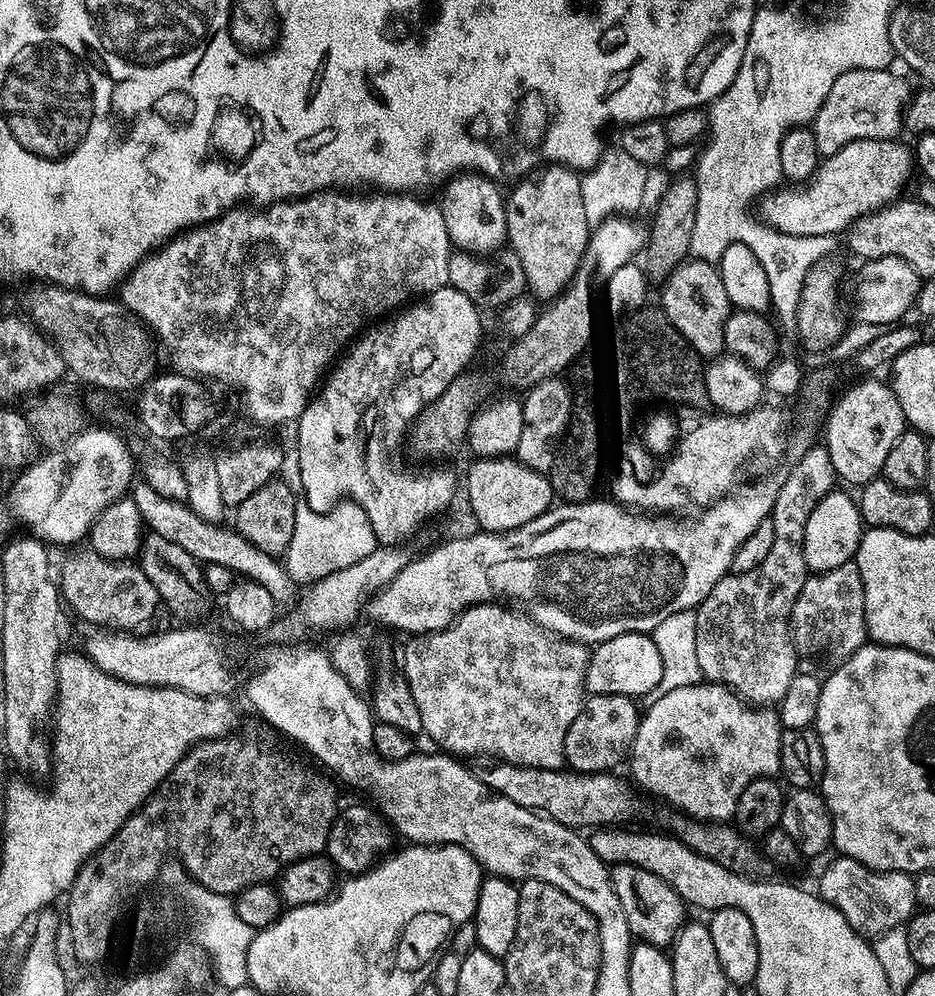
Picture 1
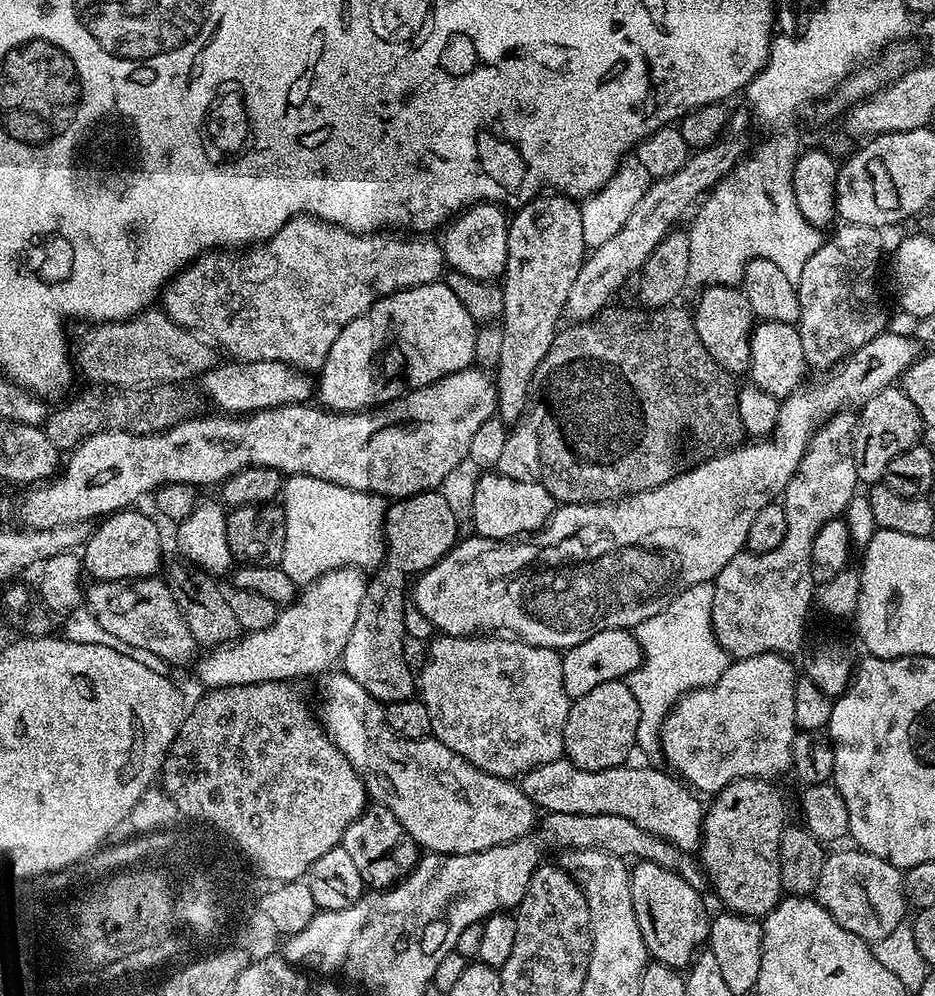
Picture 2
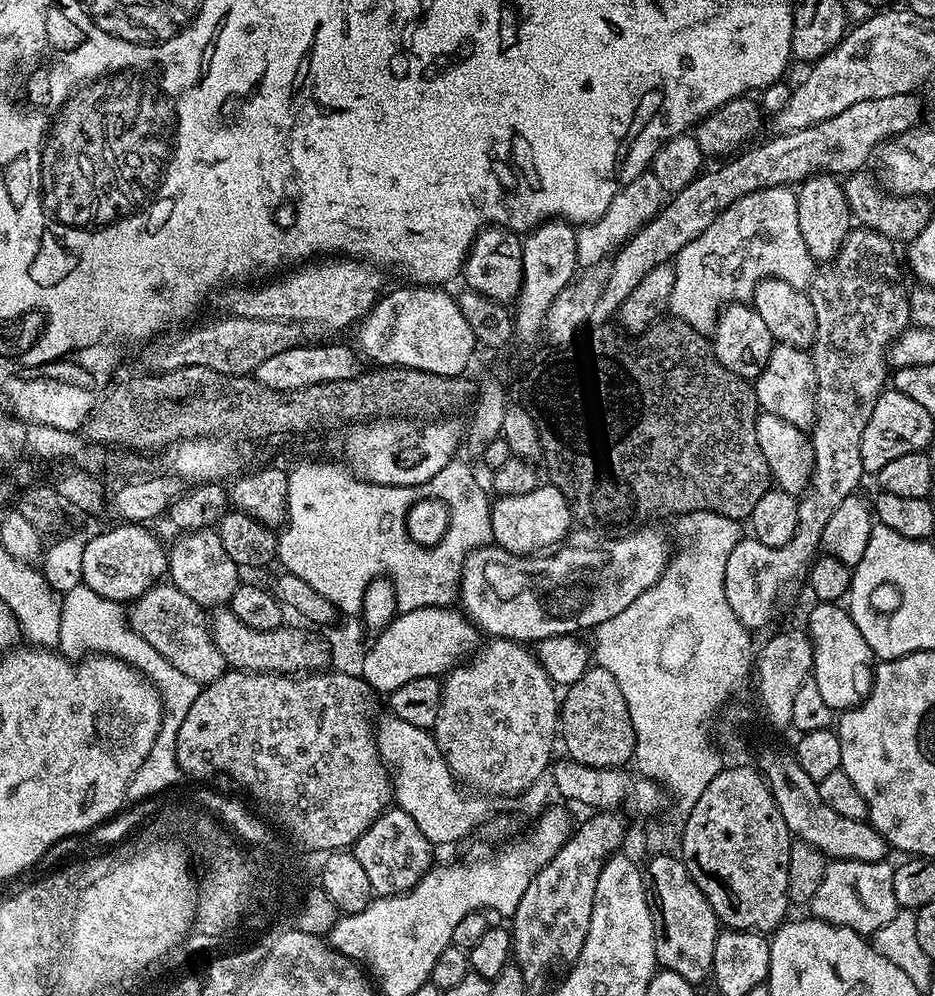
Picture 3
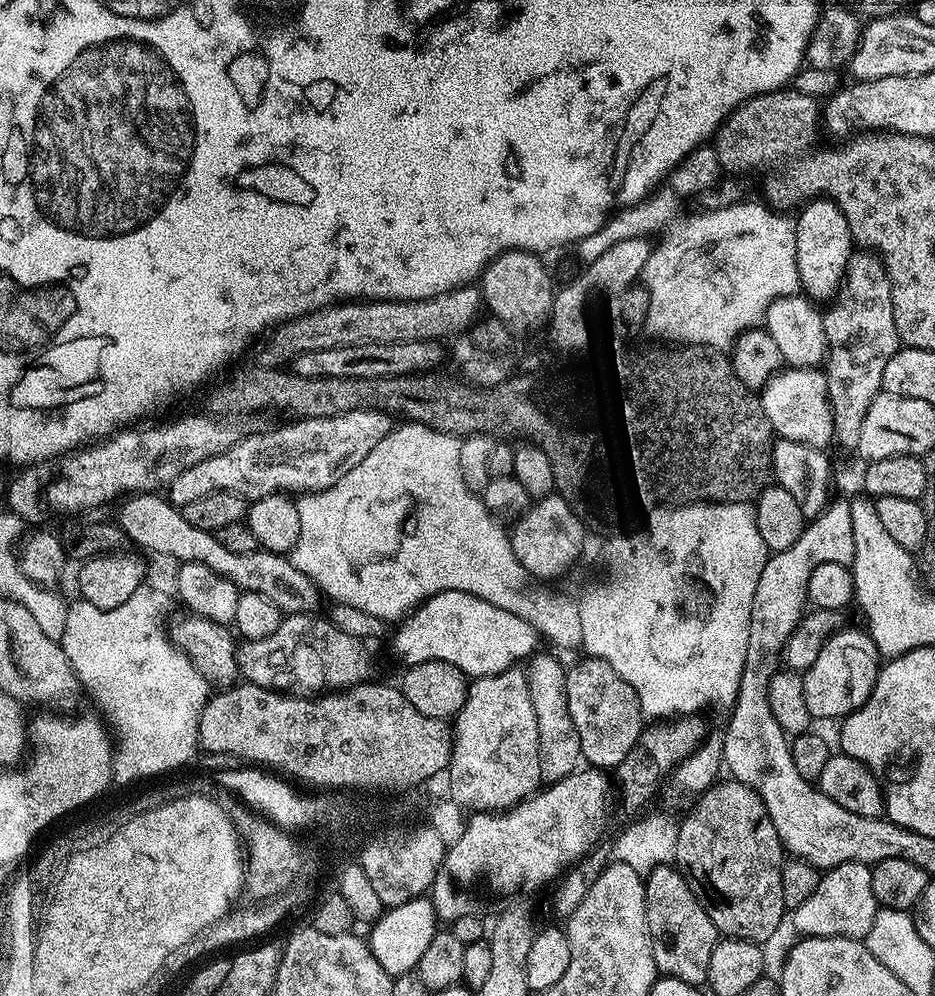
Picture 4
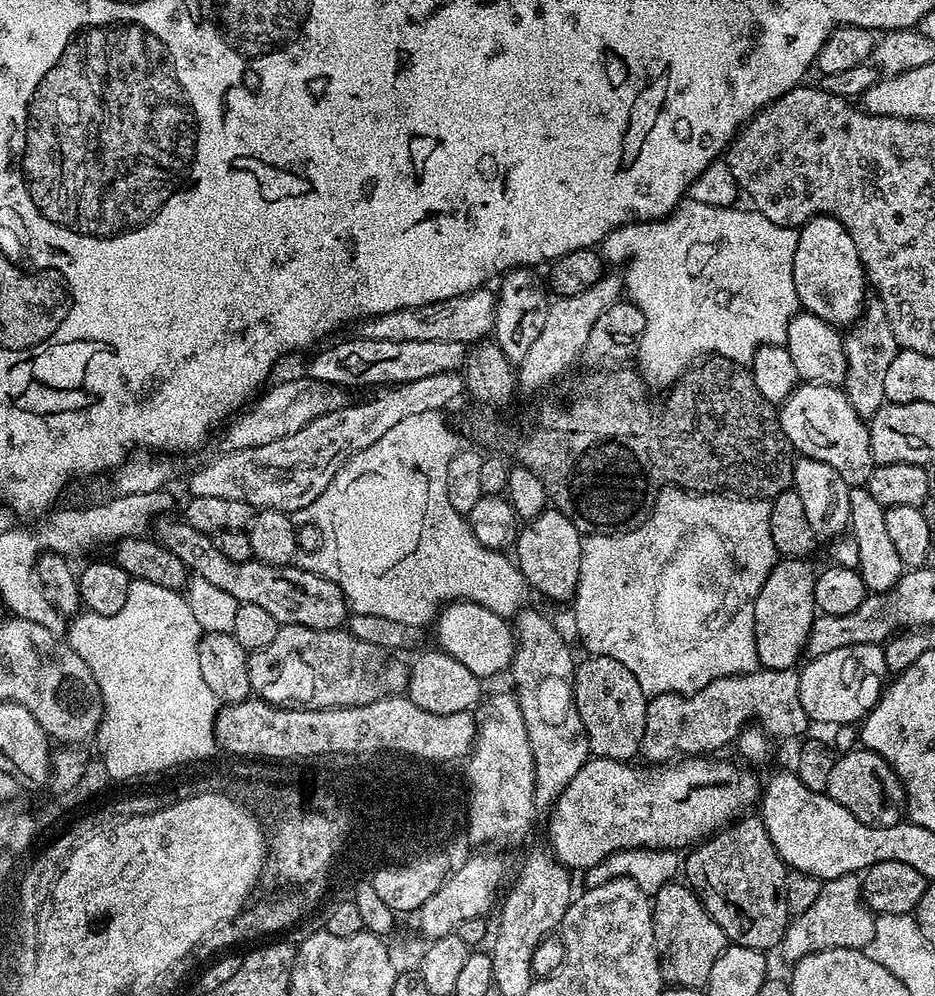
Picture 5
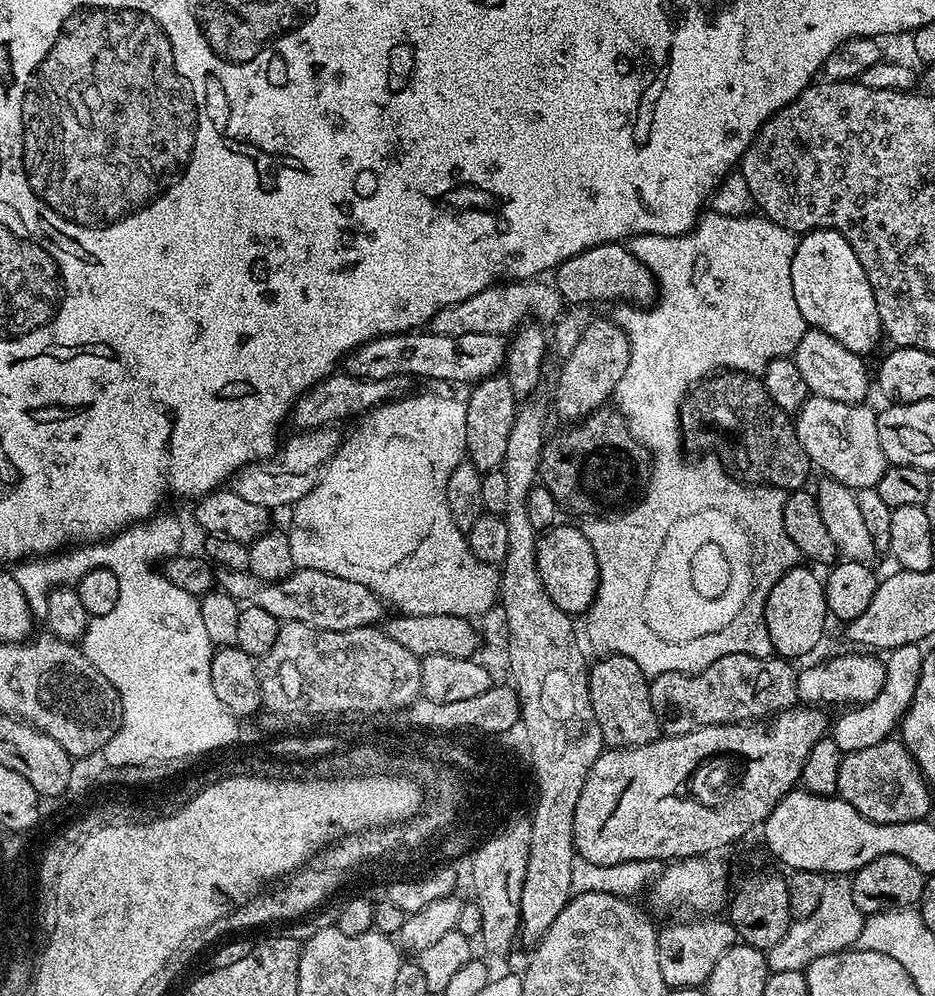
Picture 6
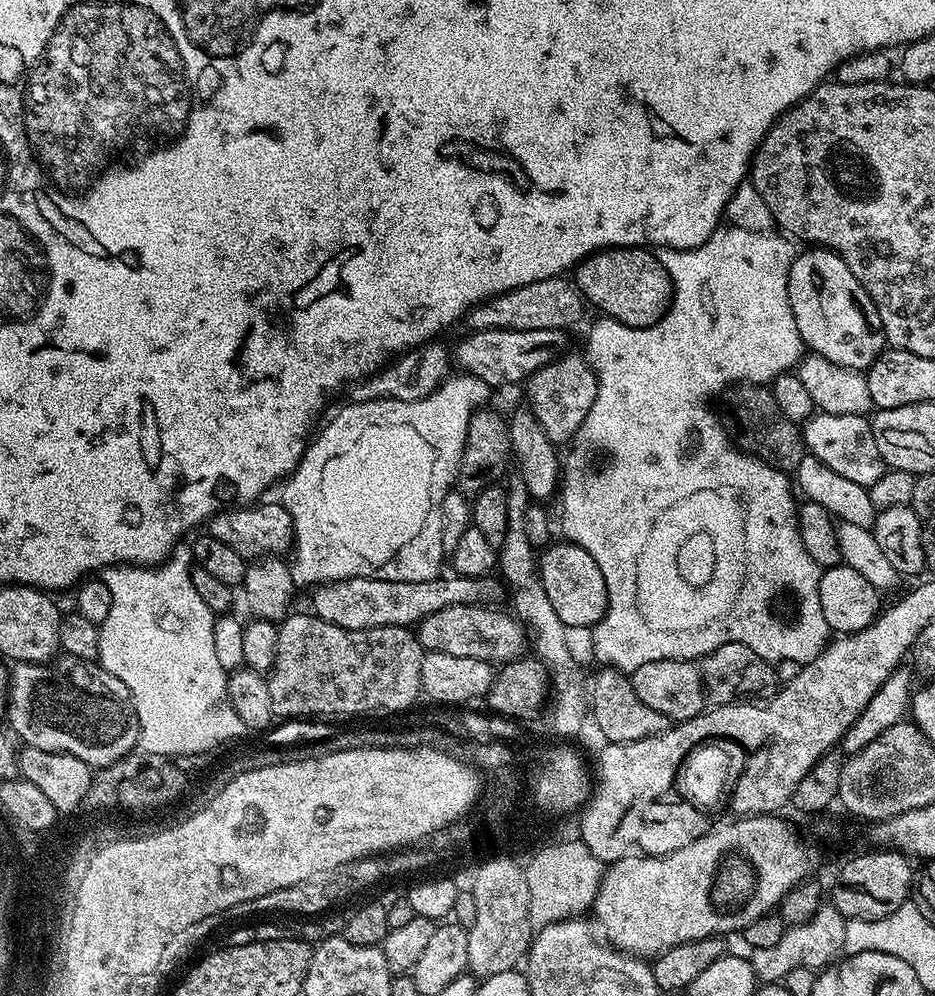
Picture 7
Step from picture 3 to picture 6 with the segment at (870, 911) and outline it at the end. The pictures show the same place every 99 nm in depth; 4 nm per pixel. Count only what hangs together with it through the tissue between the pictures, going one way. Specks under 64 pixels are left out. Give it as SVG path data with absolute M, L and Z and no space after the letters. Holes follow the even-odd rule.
M836 874L825 879L821 898L809 916L793 919L789 923L786 934L778 938L773 948L767 949L768 967L772 972L782 970L798 970L804 972L814 958L822 958L826 954L843 952L859 945L862 926L866 916L854 895L854 884L847 875Z

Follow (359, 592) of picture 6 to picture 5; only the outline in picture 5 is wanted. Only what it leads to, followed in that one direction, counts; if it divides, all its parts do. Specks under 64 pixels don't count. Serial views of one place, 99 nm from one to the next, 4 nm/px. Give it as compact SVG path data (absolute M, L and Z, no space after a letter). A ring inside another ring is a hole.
M186 522L164 524L160 528L159 543L171 550L195 573L206 578L206 582L234 594L241 604L262 606L281 626L286 624L310 626L311 629L336 629L343 627L350 614L350 605L344 591L336 583L322 578L299 566L268 564L255 558L246 562L232 562L214 546L211 535L194 530Z

